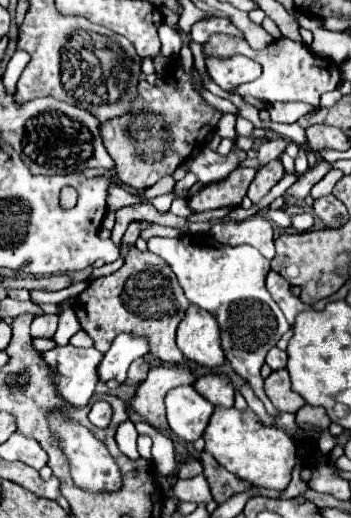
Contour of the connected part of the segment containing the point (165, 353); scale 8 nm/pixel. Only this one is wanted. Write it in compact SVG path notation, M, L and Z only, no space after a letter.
M132 248L126 260L128 262L124 262L118 272L92 280L90 286L78 296L76 316L82 330L94 340L94 348L100 352L108 352L118 334L134 334L150 342L150 354L160 362L180 364L184 356L174 338L176 328L190 306L182 286L178 284L170 266L152 252L138 252Z

